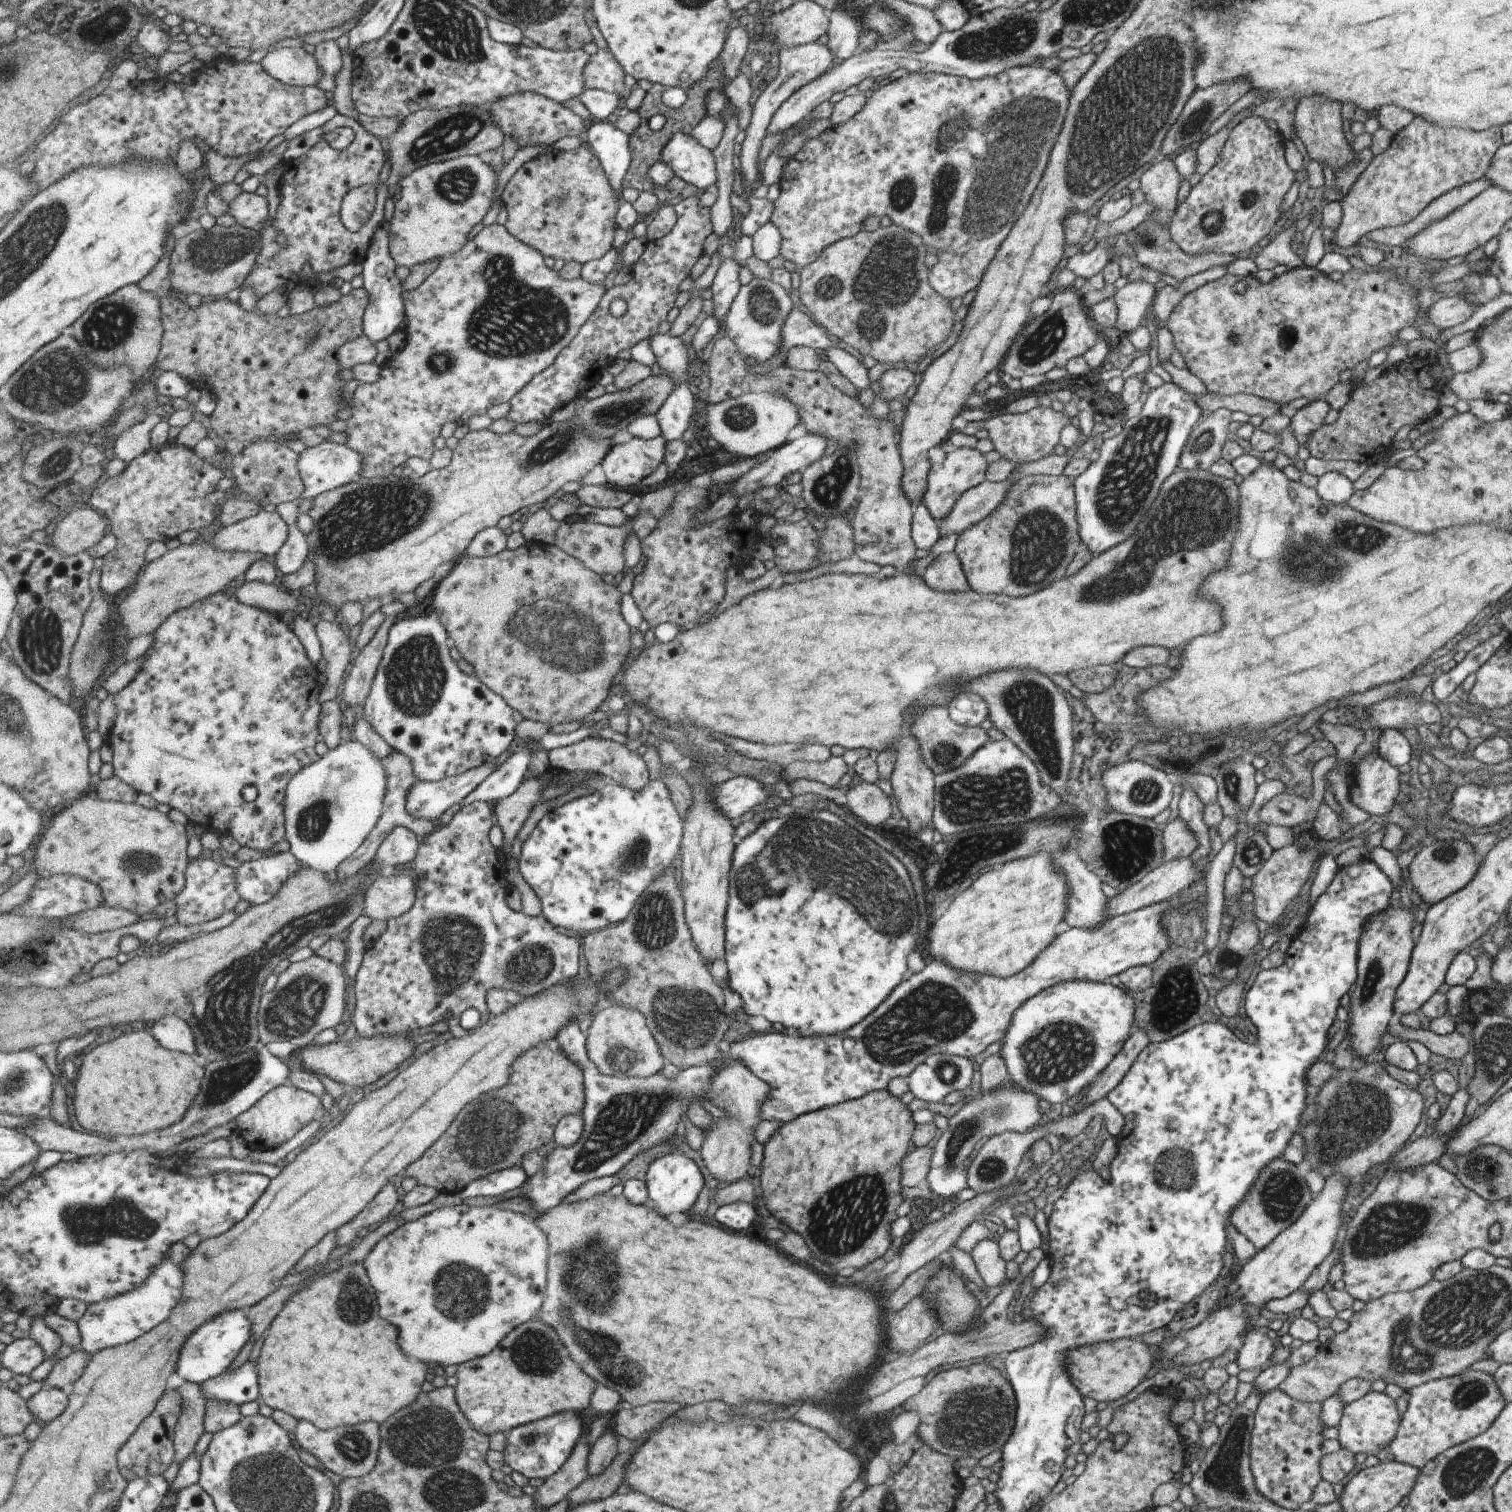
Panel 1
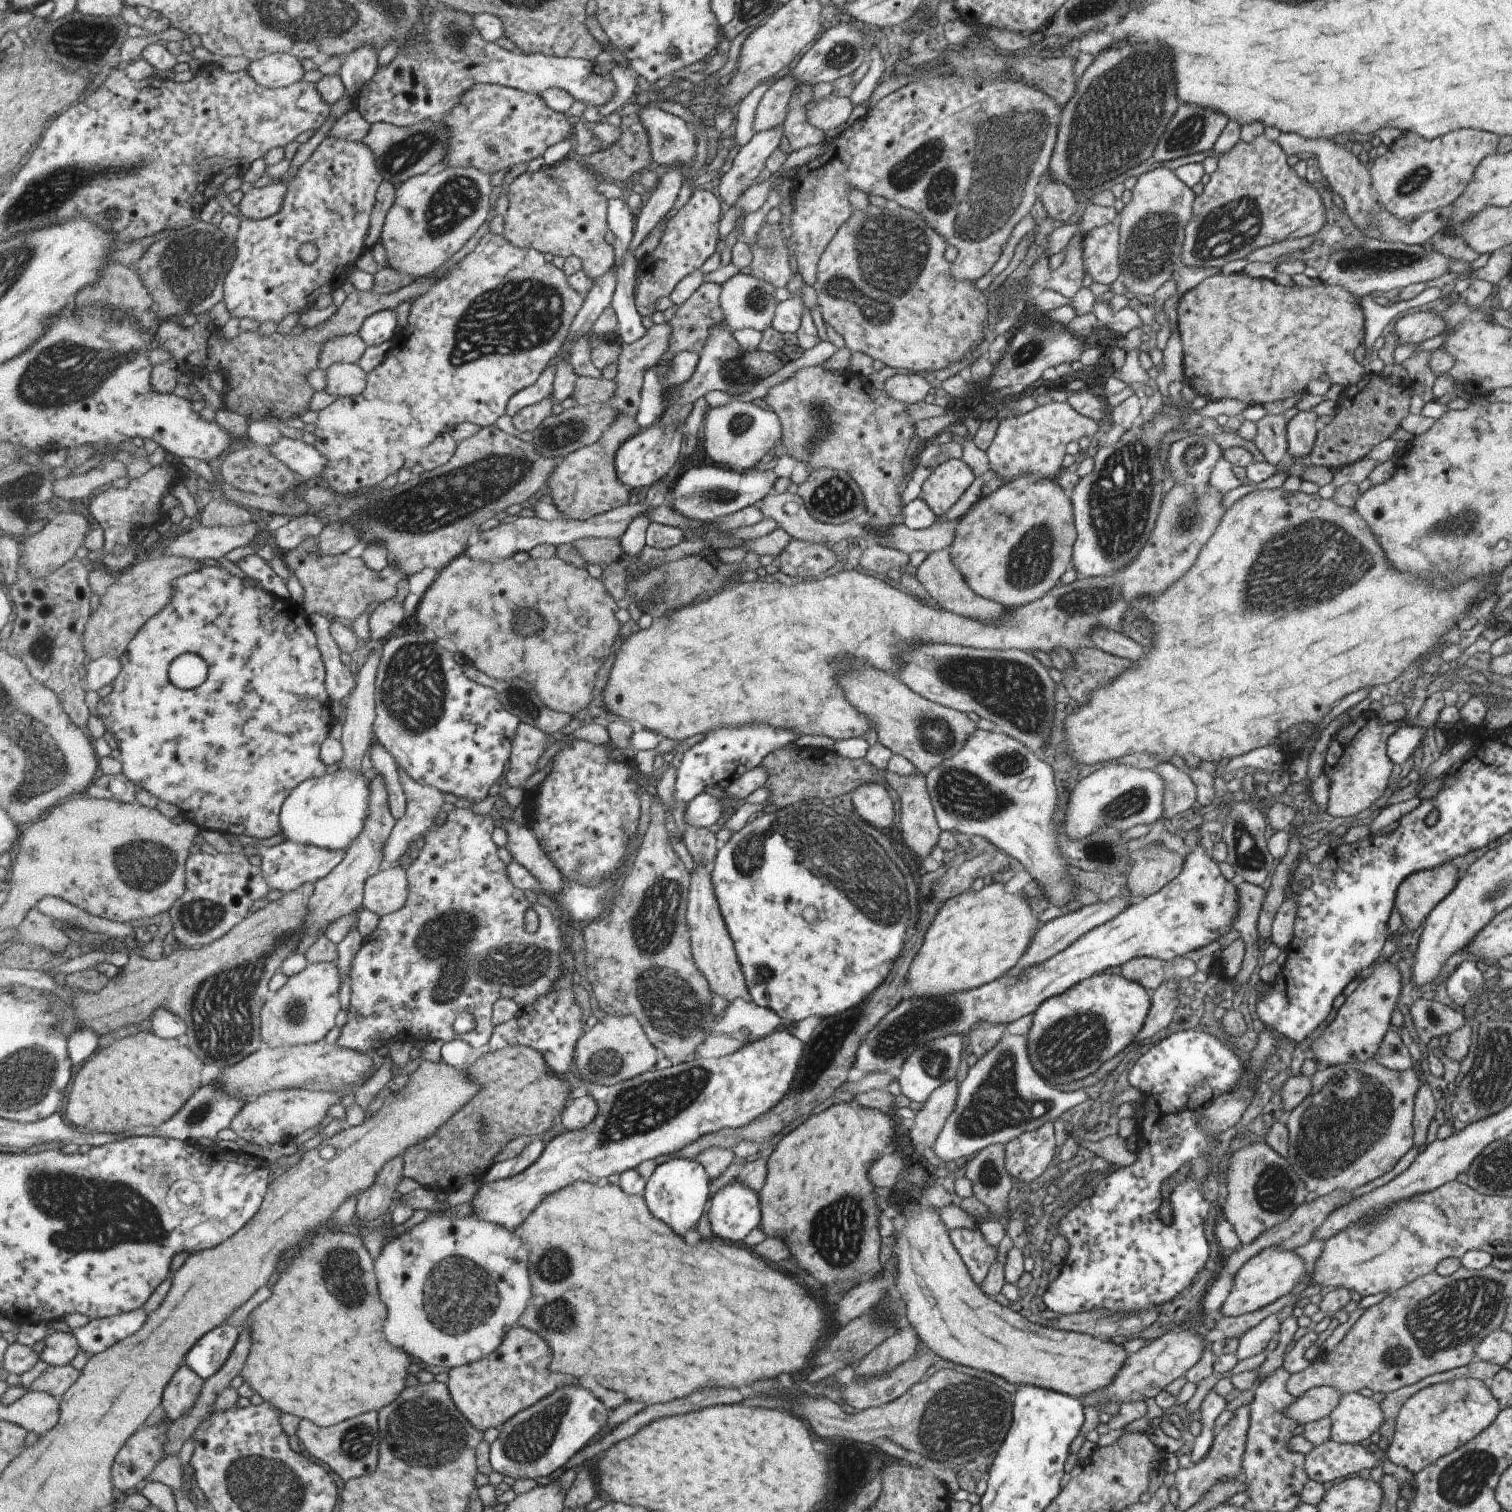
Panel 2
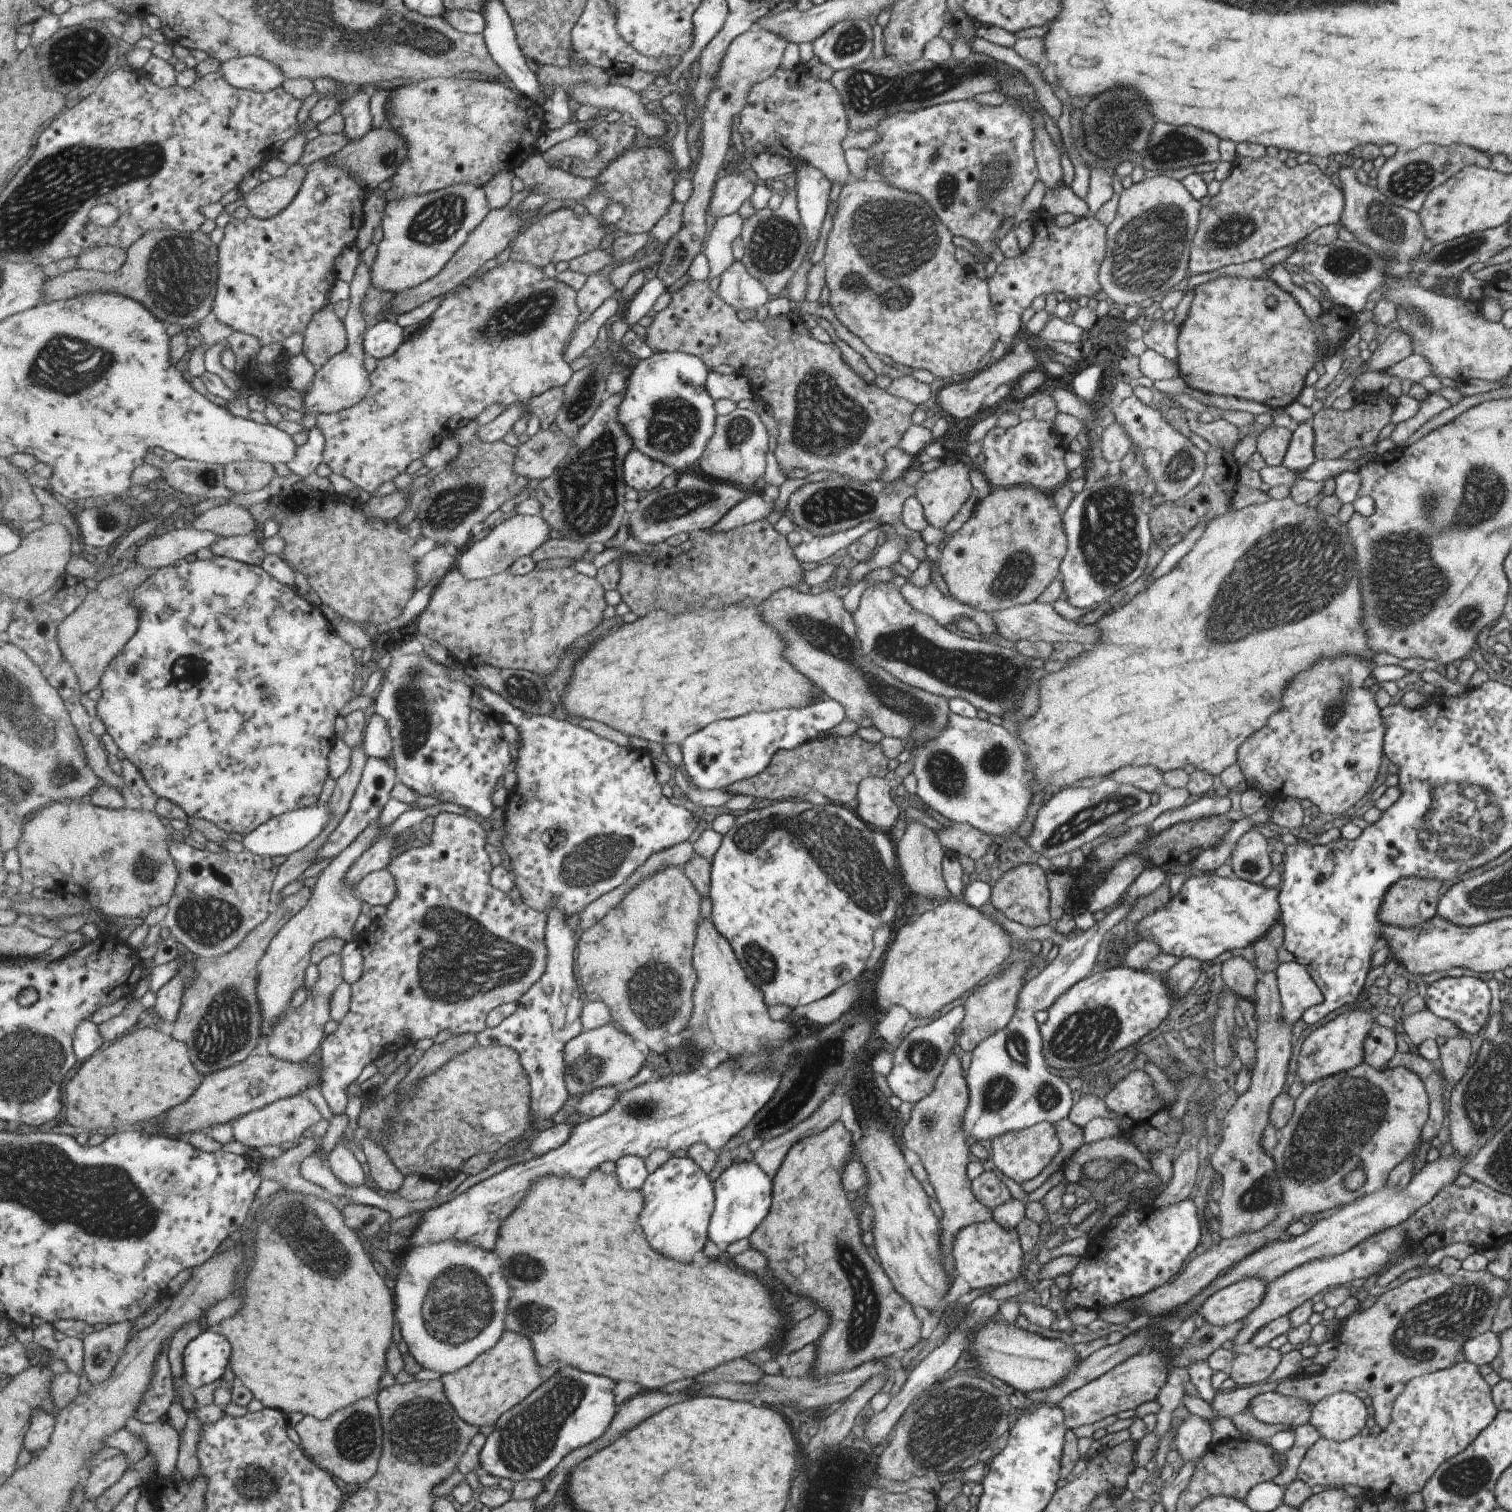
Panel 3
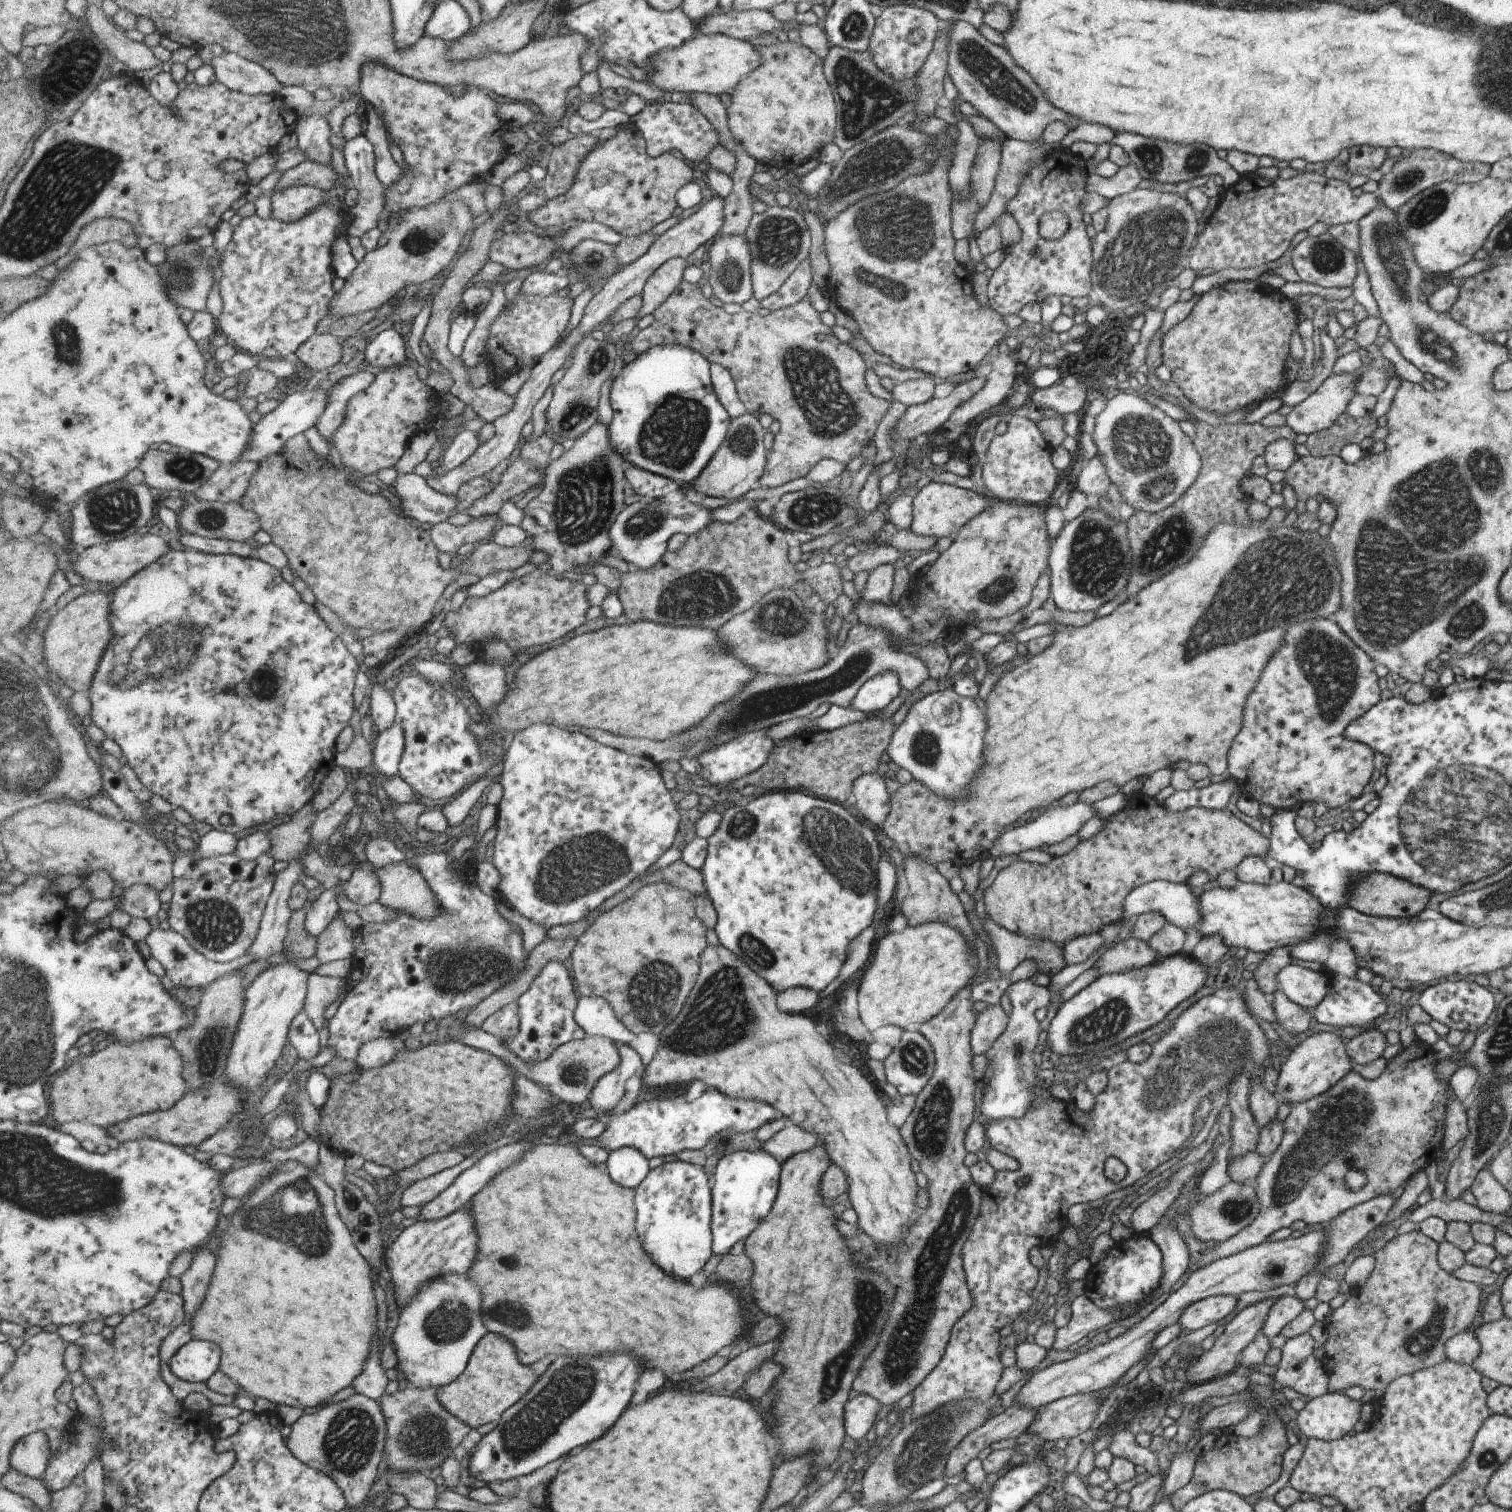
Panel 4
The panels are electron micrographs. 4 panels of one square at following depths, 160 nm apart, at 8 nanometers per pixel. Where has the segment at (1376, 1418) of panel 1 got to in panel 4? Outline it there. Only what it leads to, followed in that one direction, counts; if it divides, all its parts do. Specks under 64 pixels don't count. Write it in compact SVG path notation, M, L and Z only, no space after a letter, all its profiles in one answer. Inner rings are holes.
M1337 1392L1313 1397L1296 1414L1297 1432L1305 1439L1323 1442L1344 1437L1359 1420L1361 1405Z

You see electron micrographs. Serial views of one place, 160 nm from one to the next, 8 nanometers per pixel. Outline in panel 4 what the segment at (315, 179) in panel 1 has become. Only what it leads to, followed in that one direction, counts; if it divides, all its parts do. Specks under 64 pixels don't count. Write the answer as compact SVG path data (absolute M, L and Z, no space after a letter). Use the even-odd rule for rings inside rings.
M327 202L297 222L284 223L264 219L257 212L245 217L234 229L231 242L216 260L221 270L219 280L223 311L217 319L218 332L229 336L241 350L255 359L283 359L311 338L317 325L330 313L338 280L333 268L332 246L341 235L348 235L349 211L341 216Z

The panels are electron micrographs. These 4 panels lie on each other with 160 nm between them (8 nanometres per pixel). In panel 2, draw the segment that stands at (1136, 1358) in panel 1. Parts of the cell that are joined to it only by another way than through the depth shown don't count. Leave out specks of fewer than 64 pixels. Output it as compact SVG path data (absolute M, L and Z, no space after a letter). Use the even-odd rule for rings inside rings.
M897 1195L893 1199L893 1204L900 1209L899 1214L905 1220L900 1230L892 1232L894 1245L891 1256L896 1269L893 1286L904 1304L905 1324L909 1324L914 1330L929 1353L937 1359L943 1358L955 1364L989 1372L1011 1384L1031 1385L1076 1399L1085 1393L1102 1390L1109 1384L1129 1353L1111 1341L1102 1341L1083 1333L1044 1327L1030 1322L1009 1307L999 1305L985 1296L980 1285L971 1280L961 1257L949 1240L948 1230L935 1209L915 1201L903 1201Z

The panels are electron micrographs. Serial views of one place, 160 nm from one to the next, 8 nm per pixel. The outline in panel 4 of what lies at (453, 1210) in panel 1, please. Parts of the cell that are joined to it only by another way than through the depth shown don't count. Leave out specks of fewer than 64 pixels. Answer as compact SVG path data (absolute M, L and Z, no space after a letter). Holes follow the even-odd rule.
M446 1274L425 1285L412 1304L403 1309L397 1330L393 1334L392 1343L398 1370L403 1372L409 1385L440 1389L455 1383L464 1374L473 1351L489 1332L487 1325L482 1320L481 1300L483 1300L481 1290L477 1286L473 1286L467 1276Z

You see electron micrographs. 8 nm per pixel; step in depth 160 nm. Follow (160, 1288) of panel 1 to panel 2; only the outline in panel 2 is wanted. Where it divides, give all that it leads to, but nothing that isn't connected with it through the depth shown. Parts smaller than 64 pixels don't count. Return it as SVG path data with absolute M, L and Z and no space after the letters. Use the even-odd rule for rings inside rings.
M141 1308L111 1318L93 1319L87 1326L76 1329L74 1335L82 1350L92 1356L106 1351L117 1341L139 1332L146 1320L147 1312Z

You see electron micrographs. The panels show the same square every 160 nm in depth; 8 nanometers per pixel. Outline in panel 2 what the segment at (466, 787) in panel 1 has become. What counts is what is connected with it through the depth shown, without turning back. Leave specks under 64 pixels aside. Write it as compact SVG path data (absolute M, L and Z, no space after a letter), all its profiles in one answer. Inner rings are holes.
M401 766L398 767L408 798L408 807L406 813L398 820L388 842L385 843L383 864L388 866L396 864L396 861L407 852L409 844L435 824L445 804L443 791L413 780Z

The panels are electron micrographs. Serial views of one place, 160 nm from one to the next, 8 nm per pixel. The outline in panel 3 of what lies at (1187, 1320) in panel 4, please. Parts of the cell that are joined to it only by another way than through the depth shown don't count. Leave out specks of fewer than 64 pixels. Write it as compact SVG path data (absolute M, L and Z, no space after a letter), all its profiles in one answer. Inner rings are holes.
M1249 1276L1247 1279L1214 1292L1201 1304L1197 1312L1202 1322L1226 1325L1247 1316L1265 1292L1267 1283Z

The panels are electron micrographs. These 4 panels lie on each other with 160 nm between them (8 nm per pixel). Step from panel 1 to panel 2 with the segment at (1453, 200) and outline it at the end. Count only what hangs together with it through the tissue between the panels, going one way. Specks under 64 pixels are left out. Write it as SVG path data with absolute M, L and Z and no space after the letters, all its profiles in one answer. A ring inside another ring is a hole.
M1279 133L1275 142L1287 156L1307 151L1317 156L1319 170L1325 177L1328 186L1343 201L1344 214L1364 237L1386 243L1422 245L1435 232L1443 230L1446 226L1450 215L1450 205L1443 209L1426 212L1414 219L1400 219L1391 214L1378 203L1373 190L1370 189L1370 174L1364 164L1359 163L1357 157L1352 153L1338 148L1331 139L1304 139L1293 133Z

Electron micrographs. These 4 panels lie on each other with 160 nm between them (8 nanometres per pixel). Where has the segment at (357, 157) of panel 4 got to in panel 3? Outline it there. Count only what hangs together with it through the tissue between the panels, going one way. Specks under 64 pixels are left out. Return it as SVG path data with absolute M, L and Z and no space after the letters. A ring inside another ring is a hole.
M358 88L347 89L348 100L340 108L345 120L343 132L348 136L350 143L365 138L371 131L371 89L364 88L362 92L355 92Z

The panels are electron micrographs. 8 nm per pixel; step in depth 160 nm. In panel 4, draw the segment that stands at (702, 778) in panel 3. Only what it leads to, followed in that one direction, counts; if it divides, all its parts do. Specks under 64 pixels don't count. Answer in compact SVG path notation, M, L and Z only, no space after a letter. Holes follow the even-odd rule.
M884 670L860 684L850 709L863 712L881 710L899 694L900 690L897 673ZM764 730L751 731L746 735L736 736L735 739L727 741L727 744L718 743L717 747L710 749L707 754L697 759L699 760L699 764L703 766L703 769L699 770L699 776L717 786L723 782L729 783L737 780L743 775L758 769L766 761L768 752L774 745L769 738L765 738L763 732Z

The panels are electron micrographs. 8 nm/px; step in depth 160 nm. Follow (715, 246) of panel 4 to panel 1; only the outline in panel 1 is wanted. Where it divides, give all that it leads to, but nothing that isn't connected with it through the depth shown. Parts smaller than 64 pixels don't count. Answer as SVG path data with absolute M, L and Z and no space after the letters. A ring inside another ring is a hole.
M753 277L748 284L740 285L732 298L724 318L724 333L745 358L755 358L755 364L760 363L776 353L781 325L791 308L788 292L782 286L770 279Z

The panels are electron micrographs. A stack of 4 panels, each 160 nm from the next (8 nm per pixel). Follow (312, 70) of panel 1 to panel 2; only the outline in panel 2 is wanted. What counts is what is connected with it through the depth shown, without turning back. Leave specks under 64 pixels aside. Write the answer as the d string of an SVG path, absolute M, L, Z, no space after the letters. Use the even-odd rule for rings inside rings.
M273 53L254 60L247 72L260 85L272 89L291 86L305 76L300 59L289 53Z

